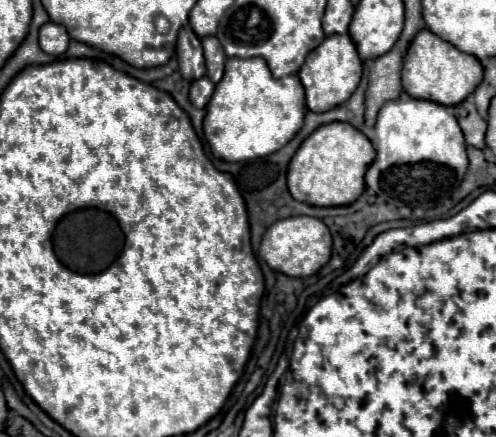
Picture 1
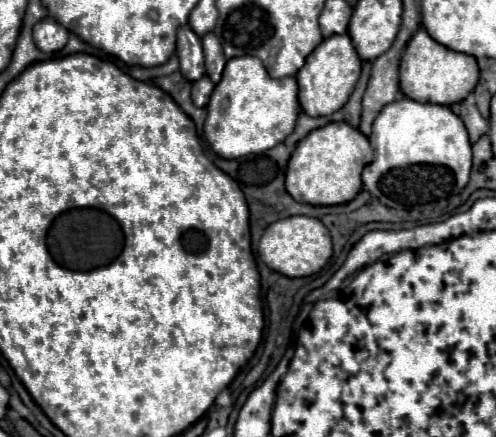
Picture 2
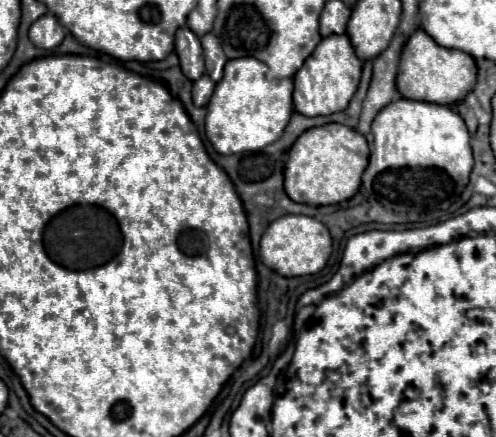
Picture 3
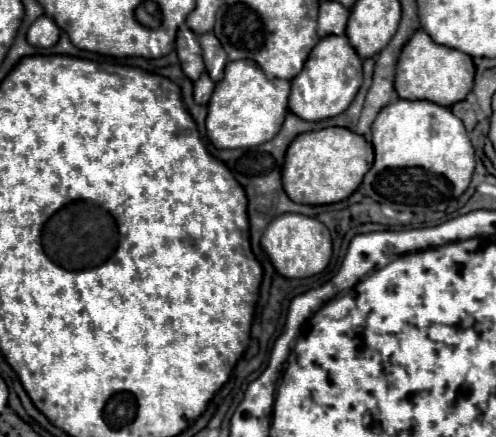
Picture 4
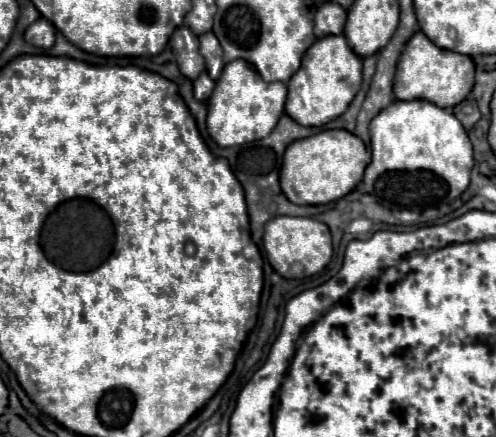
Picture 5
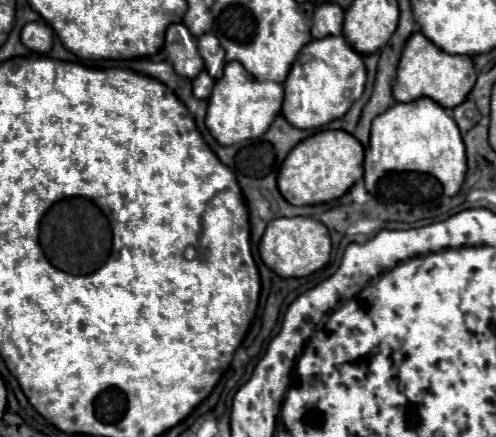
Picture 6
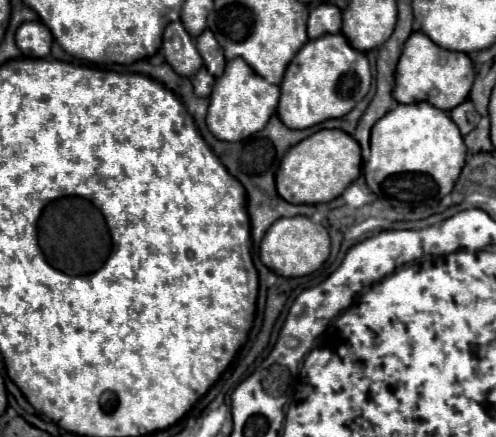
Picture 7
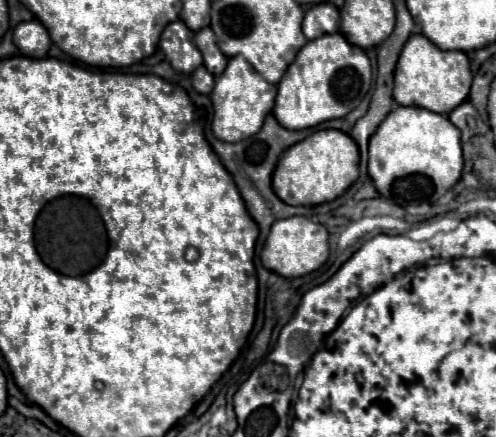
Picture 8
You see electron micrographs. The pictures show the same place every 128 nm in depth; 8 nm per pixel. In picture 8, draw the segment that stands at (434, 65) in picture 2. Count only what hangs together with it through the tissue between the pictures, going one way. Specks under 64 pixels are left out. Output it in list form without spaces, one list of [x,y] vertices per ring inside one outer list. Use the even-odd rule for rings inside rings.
[[[414,34],[404,44],[394,80],[394,100],[400,106],[420,106],[438,114],[448,114],[468,98],[472,72],[464,52],[444,52],[436,48],[426,36]]]

